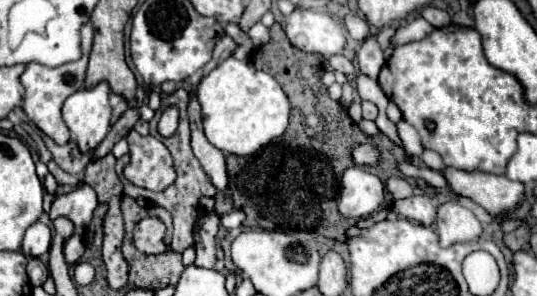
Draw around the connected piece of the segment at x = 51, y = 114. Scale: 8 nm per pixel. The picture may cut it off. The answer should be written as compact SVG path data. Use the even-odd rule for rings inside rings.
M83 24L80 29L82 56L75 62L57 66L57 68L47 68L43 64L31 62L27 64L27 70L21 74L21 84L25 86L25 98L23 98L23 110L25 114L49 136L53 138L57 144L65 144L69 142L69 130L67 124L61 118L61 106L65 102L65 98L77 90L83 88L85 82L85 70L87 70L87 62L89 62L89 52L91 52L91 42L93 42L93 26L91 24Z

